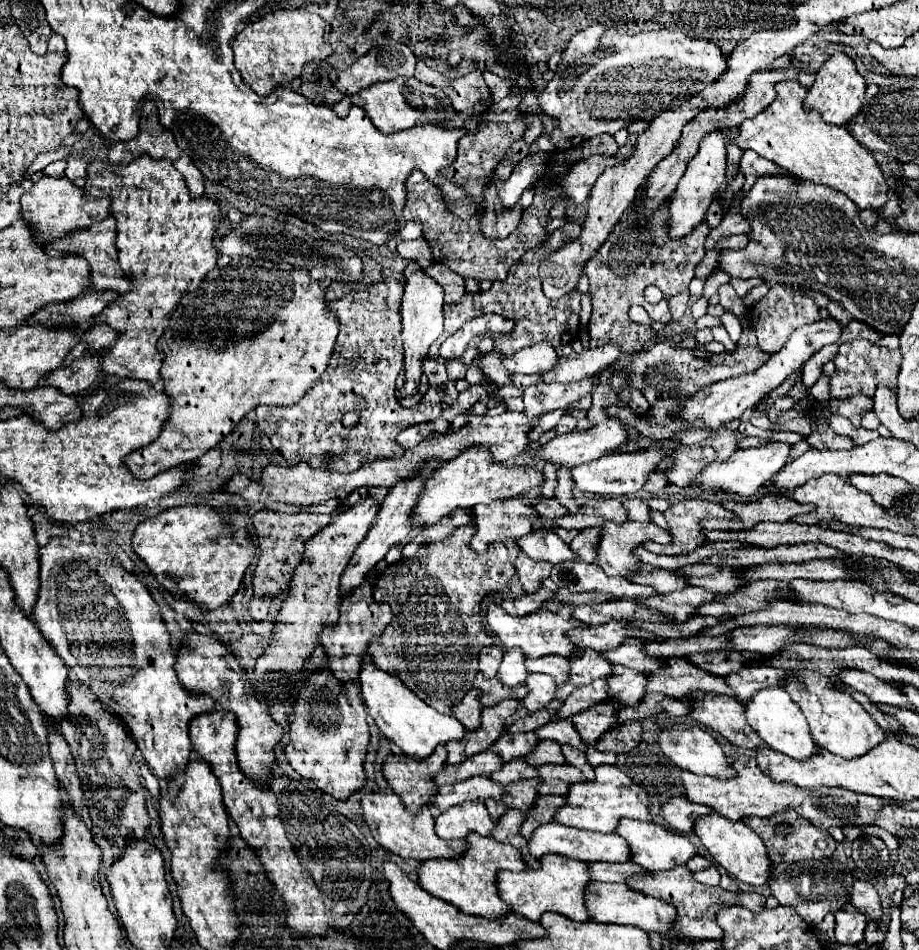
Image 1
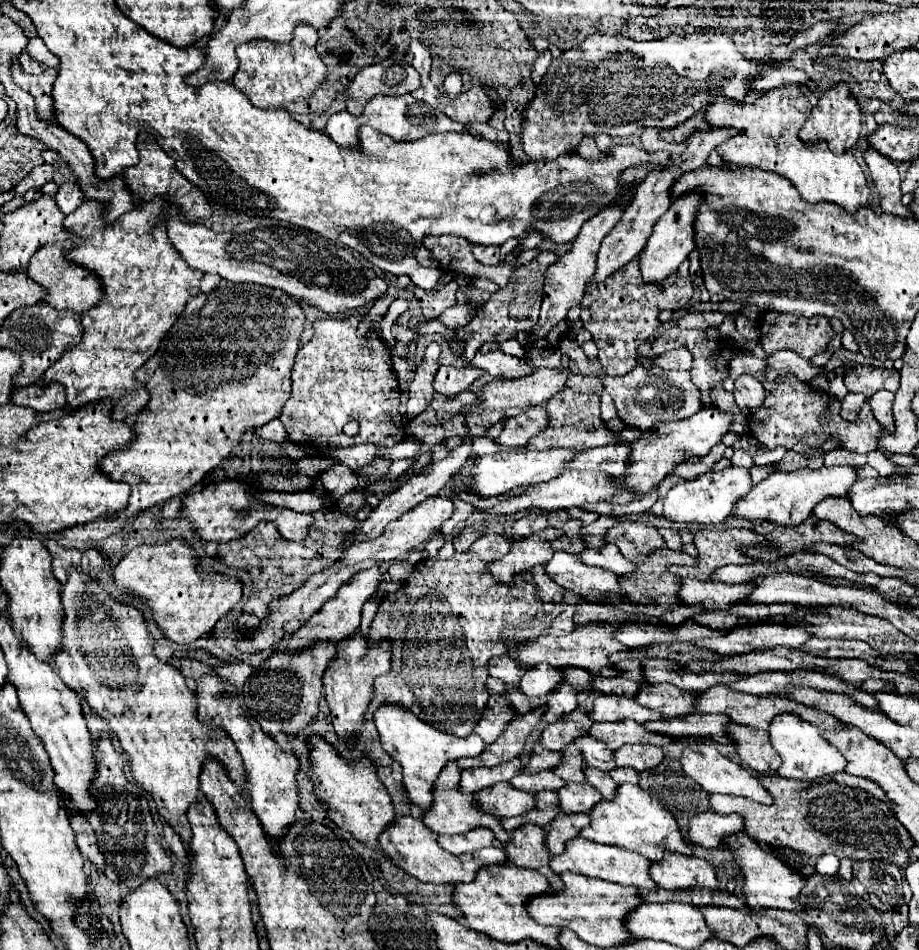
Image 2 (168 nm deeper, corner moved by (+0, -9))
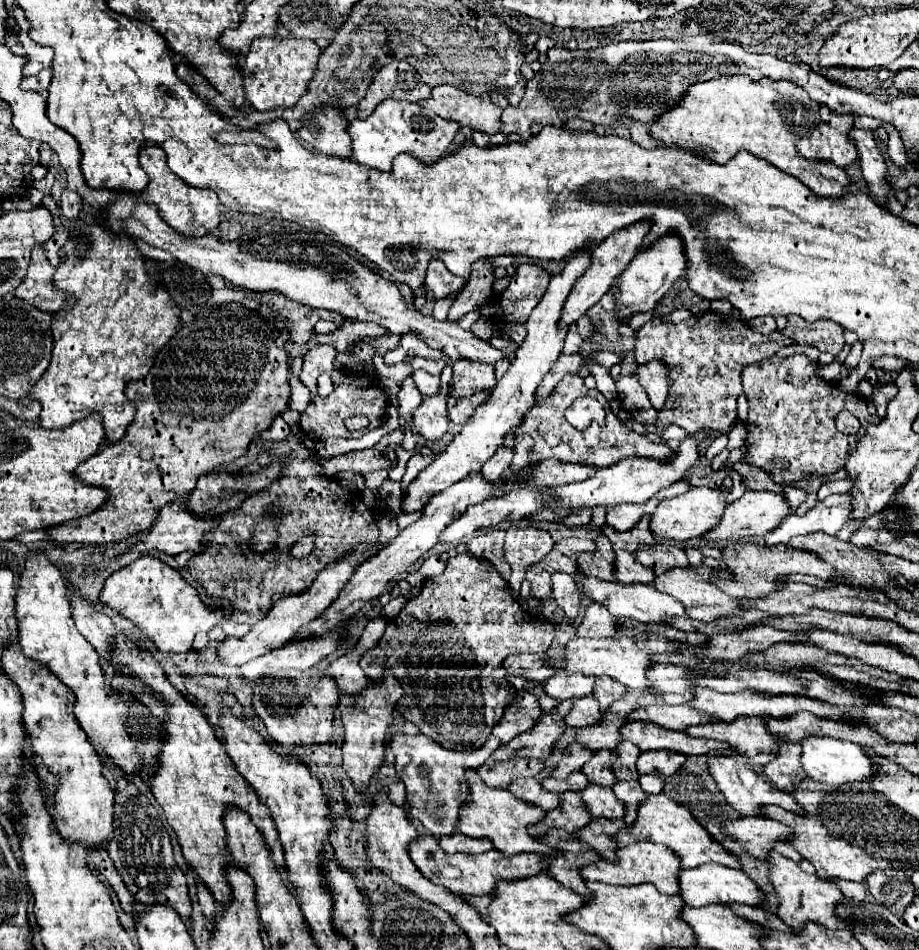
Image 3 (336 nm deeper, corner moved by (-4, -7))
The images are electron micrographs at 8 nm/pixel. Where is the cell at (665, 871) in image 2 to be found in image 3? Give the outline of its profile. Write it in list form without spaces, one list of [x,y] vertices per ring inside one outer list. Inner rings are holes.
[[[703,864],[693,870],[683,870],[679,874],[679,886],[681,886],[679,896],[685,900],[687,906],[693,906],[693,908],[701,908],[709,904],[727,904],[727,906],[729,904],[747,904],[755,908],[765,906],[763,892],[743,870],[725,868],[721,864]]]

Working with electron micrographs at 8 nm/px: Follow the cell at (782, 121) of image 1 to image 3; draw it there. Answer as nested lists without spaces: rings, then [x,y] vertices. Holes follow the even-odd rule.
[[[721,76],[717,80],[707,80],[707,82],[699,82],[689,86],[689,90],[681,96],[681,102],[677,102],[677,106],[669,108],[667,112],[663,112],[661,116],[657,116],[657,120],[649,126],[649,136],[653,140],[663,142],[665,146],[677,146],[689,152],[703,152],[709,160],[713,162],[729,162],[729,158],[733,158],[739,150],[747,150],[757,158],[763,158],[767,162],[771,162],[775,168],[799,178],[807,188],[811,188],[815,194],[825,196],[825,198],[837,198],[841,194],[845,194],[849,190],[849,178],[845,170],[835,168],[831,162],[813,162],[813,160],[803,160],[797,150],[795,150],[795,142],[797,142],[797,134],[793,132],[793,128],[783,120],[783,110],[781,106],[815,106],[815,102],[805,94],[805,90],[801,90],[797,84],[787,82],[787,80],[769,80],[763,78],[759,82],[753,82],[749,76]]]

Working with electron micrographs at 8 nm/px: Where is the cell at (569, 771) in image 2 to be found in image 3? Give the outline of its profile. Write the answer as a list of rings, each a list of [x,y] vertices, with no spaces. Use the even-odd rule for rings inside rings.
[[[597,750],[581,772],[587,774],[591,782],[601,786],[613,786],[613,782],[617,782],[613,774],[613,754],[609,750]]]

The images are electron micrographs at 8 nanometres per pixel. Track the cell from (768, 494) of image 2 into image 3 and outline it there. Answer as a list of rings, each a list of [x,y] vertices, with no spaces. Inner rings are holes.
[[[745,492],[739,500],[735,500],[731,506],[725,508],[725,514],[721,516],[721,522],[717,522],[717,526],[713,526],[713,530],[709,530],[707,534],[703,534],[703,540],[717,544],[721,542],[745,542],[753,536],[763,536],[769,530],[773,530],[775,526],[779,526],[779,522],[787,516],[789,512],[789,502],[775,492]]]

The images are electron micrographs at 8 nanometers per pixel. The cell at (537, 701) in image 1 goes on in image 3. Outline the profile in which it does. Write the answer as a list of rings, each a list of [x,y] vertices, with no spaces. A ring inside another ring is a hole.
[[[587,696],[587,698],[575,700],[575,708],[567,714],[565,724],[571,728],[587,728],[601,722],[601,718],[603,718],[603,712],[597,698]]]

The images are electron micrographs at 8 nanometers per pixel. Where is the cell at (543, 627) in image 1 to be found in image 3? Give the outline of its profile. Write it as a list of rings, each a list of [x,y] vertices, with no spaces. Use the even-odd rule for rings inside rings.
[[[653,634],[653,636],[617,636],[617,638],[575,638],[569,641],[565,648],[567,668],[565,672],[581,672],[585,676],[609,676],[617,682],[621,682],[627,688],[641,688],[647,690],[653,684],[647,680],[645,670],[651,666],[651,656],[657,652],[677,652],[677,646],[673,646],[665,636]]]

